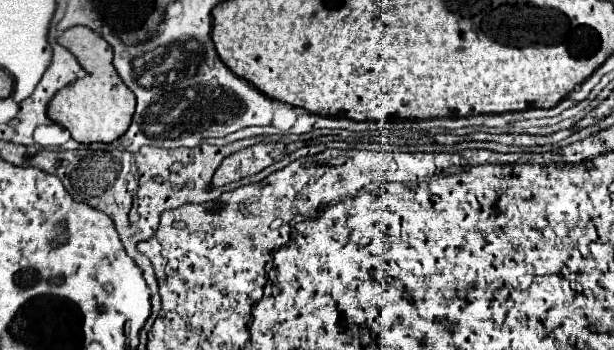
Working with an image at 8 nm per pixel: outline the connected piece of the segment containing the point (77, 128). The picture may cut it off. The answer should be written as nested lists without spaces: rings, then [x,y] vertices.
[[[70,27],[60,37],[58,43],[62,43],[66,49],[70,49],[80,65],[88,71],[84,79],[78,79],[58,91],[48,107],[48,117],[68,129],[72,133],[72,139],[78,143],[112,143],[120,139],[134,117],[136,109],[136,97],[126,87],[126,83],[120,79],[118,71],[112,65],[112,47],[108,41],[104,41],[98,33],[94,33],[88,27]]]

